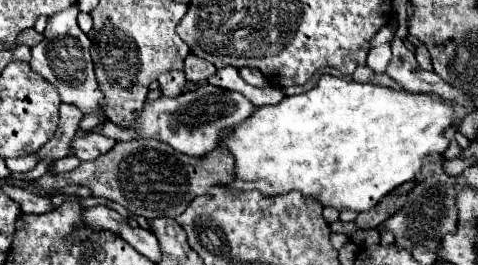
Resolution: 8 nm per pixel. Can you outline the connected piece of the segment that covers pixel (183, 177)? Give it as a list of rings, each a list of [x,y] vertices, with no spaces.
[[[136,139],[130,143],[116,143],[114,149],[94,161],[82,163],[74,171],[58,175],[46,173],[34,183],[44,191],[60,191],[70,183],[86,185],[94,197],[110,199],[134,215],[146,219],[178,217],[194,197],[204,195],[212,185],[230,183],[234,179],[232,165],[234,161],[224,149],[214,149],[204,157],[190,157],[158,139]]]

